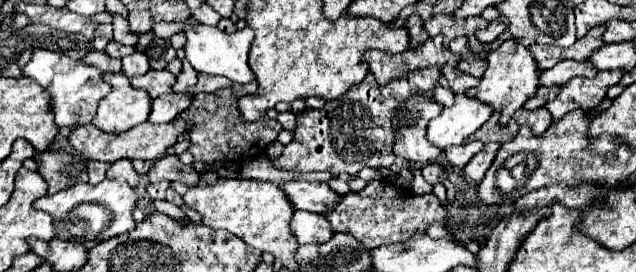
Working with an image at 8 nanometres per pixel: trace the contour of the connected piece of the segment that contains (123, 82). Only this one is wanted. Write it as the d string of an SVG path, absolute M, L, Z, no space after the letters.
M106 73L104 81L112 91L98 103L92 125L104 133L122 133L148 119L152 99L140 89L132 89L130 79L122 73Z

